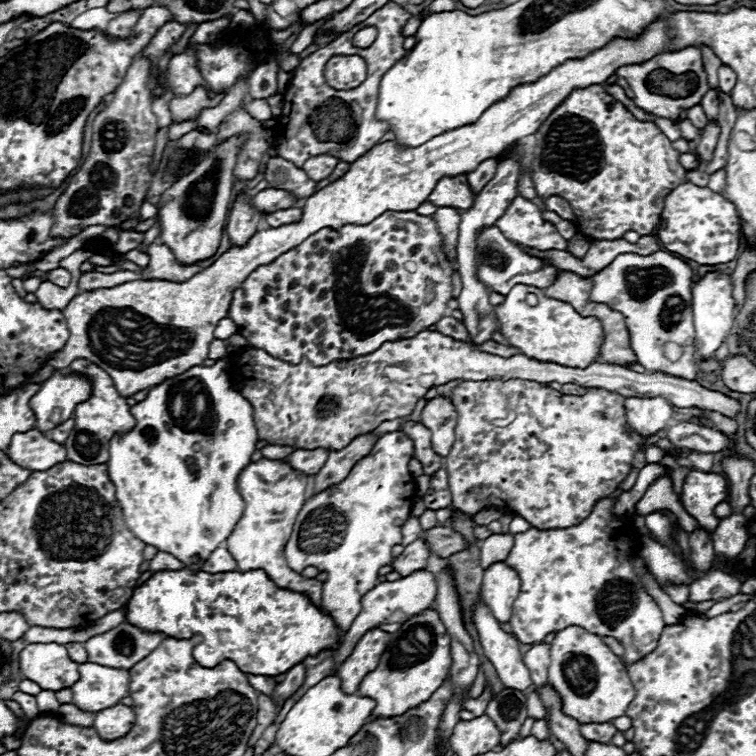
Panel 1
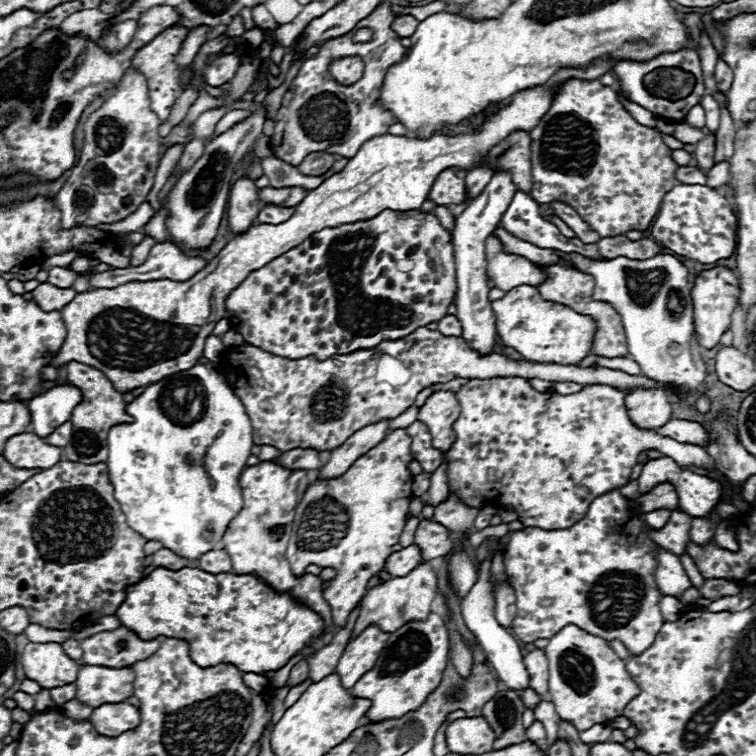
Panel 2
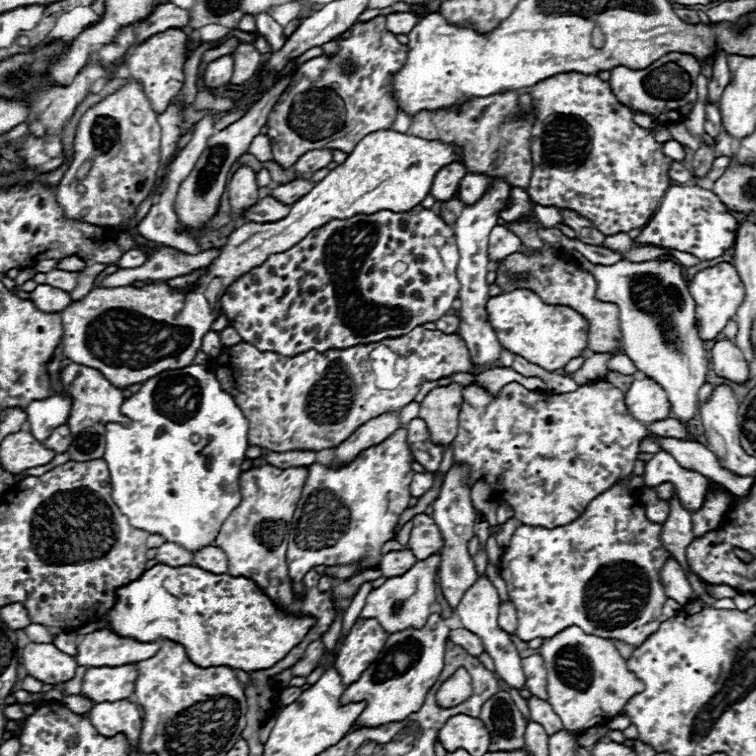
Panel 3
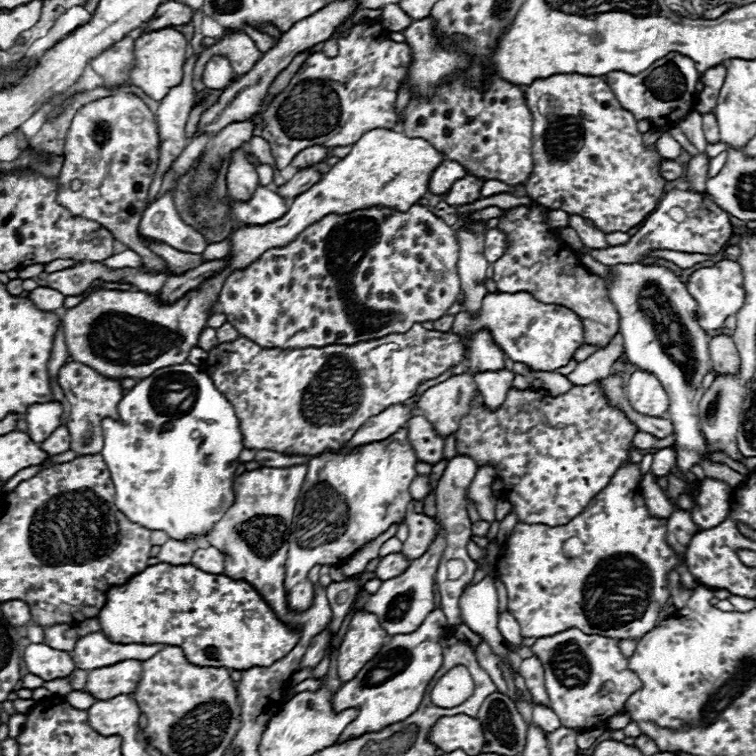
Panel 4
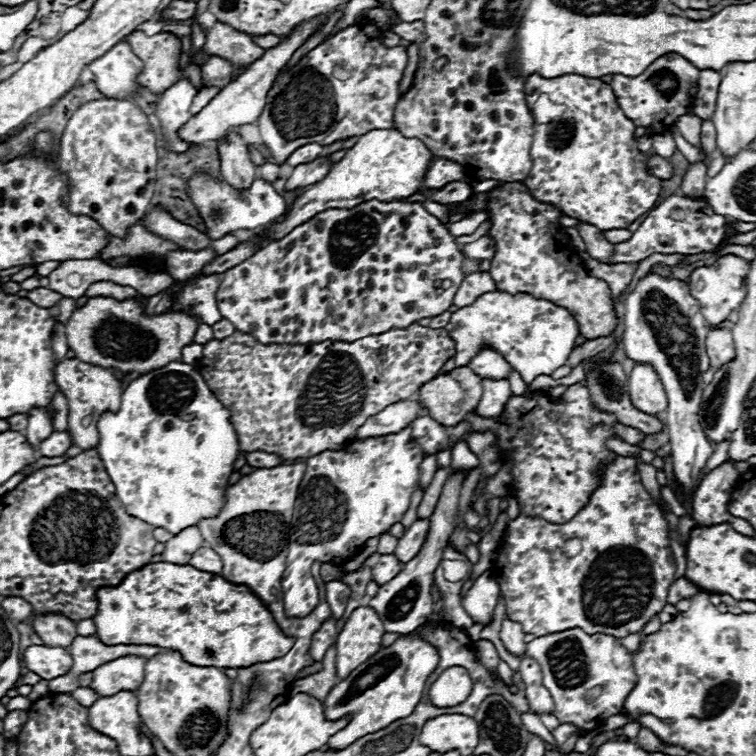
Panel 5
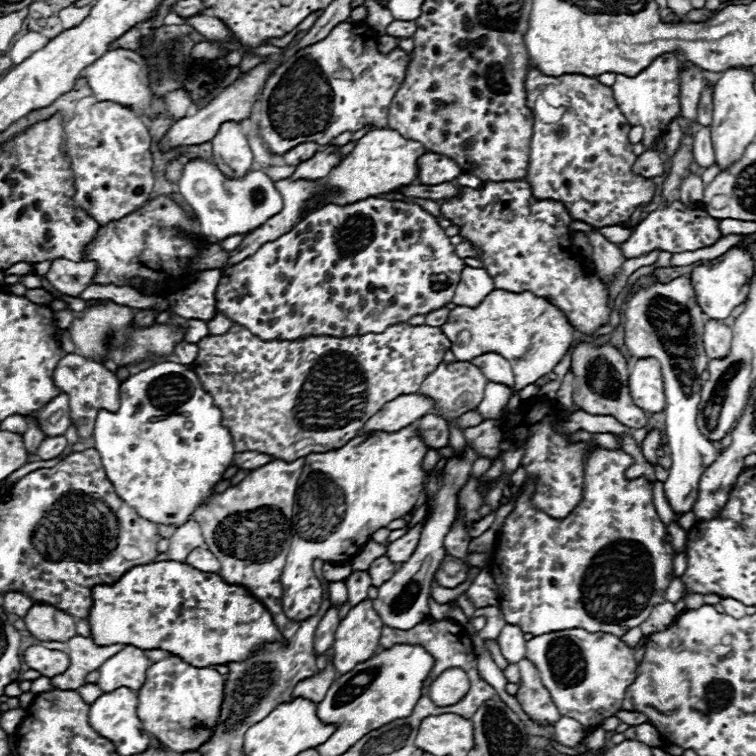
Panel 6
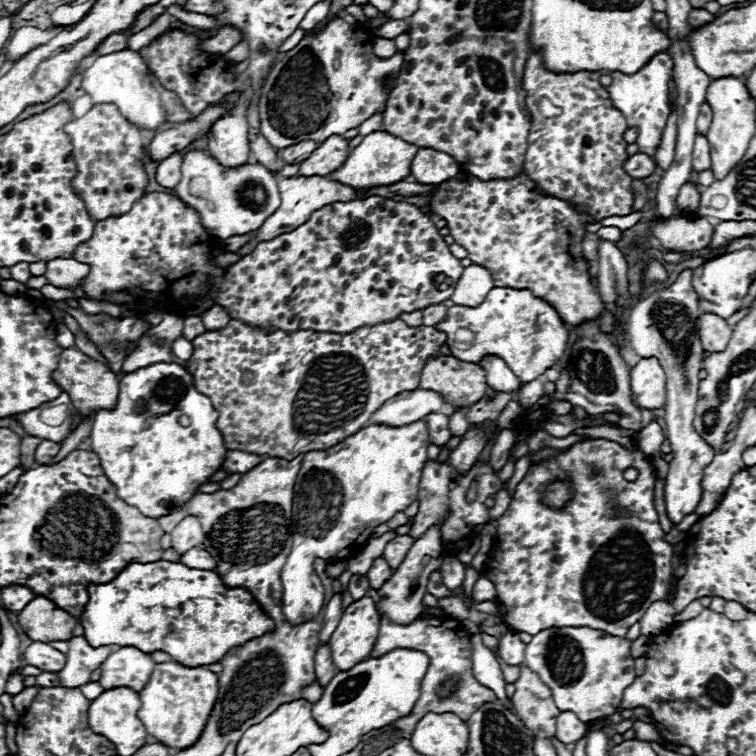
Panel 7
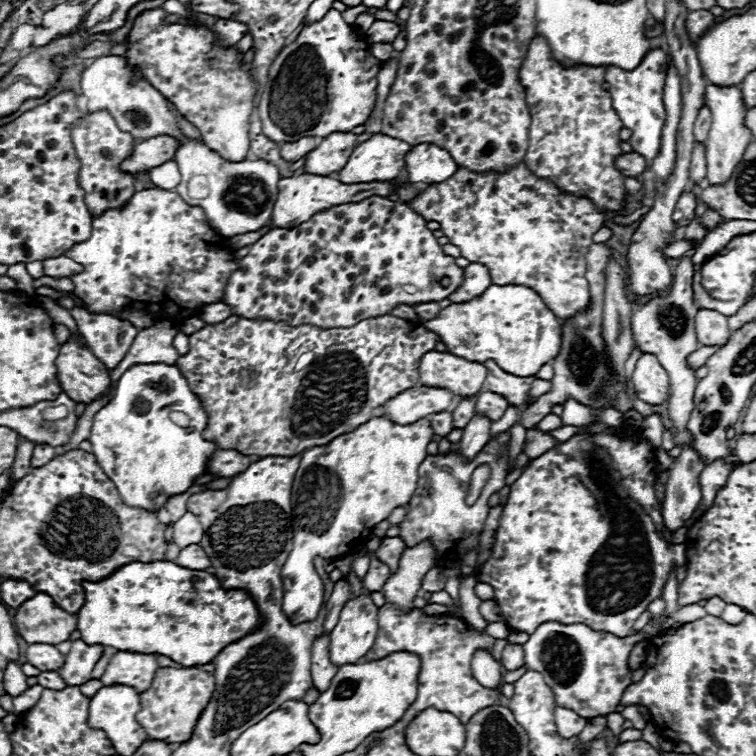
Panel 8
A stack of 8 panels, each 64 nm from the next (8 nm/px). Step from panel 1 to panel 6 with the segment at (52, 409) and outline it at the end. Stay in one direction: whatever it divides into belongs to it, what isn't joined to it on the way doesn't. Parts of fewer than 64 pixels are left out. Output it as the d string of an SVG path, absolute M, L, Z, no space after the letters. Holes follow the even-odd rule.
M28 418L28 430L24 432L24 446L28 448L30 454L34 454L40 446L40 440L44 440L44 432L40 430L38 426L38 420L36 418Z

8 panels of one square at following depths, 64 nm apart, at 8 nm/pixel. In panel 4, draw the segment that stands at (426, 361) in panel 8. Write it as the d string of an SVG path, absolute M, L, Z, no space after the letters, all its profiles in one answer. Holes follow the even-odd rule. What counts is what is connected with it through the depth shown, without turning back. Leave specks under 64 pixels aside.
M470 374L454 376L428 388L418 400L418 410L434 426L434 430L446 438L458 430L460 418L468 412L474 392L476 384Z

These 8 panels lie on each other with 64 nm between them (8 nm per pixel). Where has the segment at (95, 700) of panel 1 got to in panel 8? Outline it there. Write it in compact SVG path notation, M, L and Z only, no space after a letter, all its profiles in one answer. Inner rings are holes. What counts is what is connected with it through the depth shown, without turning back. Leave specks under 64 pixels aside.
M118 650L108 660L108 666L106 666L100 682L104 686L124 684L124 686L132 686L138 692L144 692L146 688L150 688L156 668L158 668L158 662L156 662L154 654Z

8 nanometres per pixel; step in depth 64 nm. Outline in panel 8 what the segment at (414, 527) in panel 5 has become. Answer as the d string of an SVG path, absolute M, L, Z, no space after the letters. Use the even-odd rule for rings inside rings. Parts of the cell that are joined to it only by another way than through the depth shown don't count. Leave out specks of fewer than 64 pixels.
M386 538L382 542L382 546L374 552L374 556L380 558L380 560L384 560L384 562L388 560L386 564L392 566L392 572L396 572L398 562L400 562L400 556L402 556L402 550L406 550L406 548L408 546L406 546L406 542L402 538Z

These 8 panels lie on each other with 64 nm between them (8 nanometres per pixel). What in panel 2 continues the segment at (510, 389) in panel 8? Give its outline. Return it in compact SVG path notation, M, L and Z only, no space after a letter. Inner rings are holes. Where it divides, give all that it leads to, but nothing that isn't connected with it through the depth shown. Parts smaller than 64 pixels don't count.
M498 170L484 192L476 198L472 198L466 206L466 210L456 218L456 228L452 232L454 242L454 258L456 258L456 280L458 280L458 292L456 292L456 308L458 308L458 320L462 324L462 338L468 342L468 346L480 354L492 354L492 348L496 346L496 318L488 300L488 284L486 284L486 252L484 252L484 240L488 232L494 232L500 224L502 214L512 202L512 196L516 194L516 184L512 182L512 174L508 170Z

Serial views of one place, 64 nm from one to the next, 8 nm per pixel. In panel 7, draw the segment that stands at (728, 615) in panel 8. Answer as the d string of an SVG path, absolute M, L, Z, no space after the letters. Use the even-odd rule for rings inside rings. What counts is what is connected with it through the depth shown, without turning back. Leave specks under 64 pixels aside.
M728 600L728 602L724 604L724 616L728 616L730 620L742 620L746 614L748 614L748 610L746 610L740 602Z

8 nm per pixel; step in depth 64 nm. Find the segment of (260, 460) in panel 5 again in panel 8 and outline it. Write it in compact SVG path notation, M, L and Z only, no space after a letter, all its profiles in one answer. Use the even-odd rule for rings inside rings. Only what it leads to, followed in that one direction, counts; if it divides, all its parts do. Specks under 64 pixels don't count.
M218 450L208 462L208 472L220 478L230 478L244 472L254 460L254 456L244 456L238 450Z

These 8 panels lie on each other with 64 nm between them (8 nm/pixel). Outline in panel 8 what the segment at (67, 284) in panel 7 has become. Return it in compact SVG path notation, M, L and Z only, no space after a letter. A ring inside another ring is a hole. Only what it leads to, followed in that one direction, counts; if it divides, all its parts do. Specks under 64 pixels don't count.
M58 256L58 258L48 258L42 262L44 264L44 276L72 276L72 274L80 274L84 268L82 264L66 258L66 256Z

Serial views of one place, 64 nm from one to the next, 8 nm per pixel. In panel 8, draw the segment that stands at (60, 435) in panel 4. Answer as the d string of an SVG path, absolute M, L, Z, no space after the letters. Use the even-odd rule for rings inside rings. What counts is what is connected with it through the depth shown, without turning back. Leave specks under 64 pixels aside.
M38 444L38 446L34 448L32 466L34 466L34 468L40 468L40 466L48 464L54 456L56 456L56 448L52 448L52 446L48 446L48 444Z

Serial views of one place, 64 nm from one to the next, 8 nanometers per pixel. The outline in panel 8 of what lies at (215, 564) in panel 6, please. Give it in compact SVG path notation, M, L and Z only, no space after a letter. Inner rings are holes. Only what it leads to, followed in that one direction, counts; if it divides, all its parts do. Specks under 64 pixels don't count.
M192 544L184 550L180 550L176 564L184 566L184 568L192 568L192 570L206 570L212 566L210 558L206 556L206 552L200 548L200 544Z

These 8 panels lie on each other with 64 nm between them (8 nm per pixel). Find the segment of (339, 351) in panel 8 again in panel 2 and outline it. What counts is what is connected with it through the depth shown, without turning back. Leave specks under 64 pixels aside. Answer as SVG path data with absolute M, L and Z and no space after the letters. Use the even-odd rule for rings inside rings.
M418 328L412 336L400 340L386 340L374 350L352 352L348 356L332 356L324 362L308 358L288 360L272 356L256 346L242 344L228 348L218 362L228 386L244 400L248 416L254 428L254 444L268 444L282 452L292 448L316 448L334 450L344 444L354 432L380 420L392 420L406 412L416 396L440 382L454 378L486 380L486 378L540 378L552 382L576 382L606 384L622 392L634 392L636 388L662 388L672 398L672 390L648 376L634 376L622 370L610 368L580 368L560 364L538 364L530 360L510 360L502 354L482 356L472 350L464 338L444 336L438 330ZM392 360L392 362L386 362Z

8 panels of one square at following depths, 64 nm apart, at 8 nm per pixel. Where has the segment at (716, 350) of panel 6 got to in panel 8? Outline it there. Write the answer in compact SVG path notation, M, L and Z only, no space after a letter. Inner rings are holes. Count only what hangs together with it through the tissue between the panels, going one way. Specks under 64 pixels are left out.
M700 308L696 314L696 336L704 346L724 346L730 338L726 318L714 310Z

